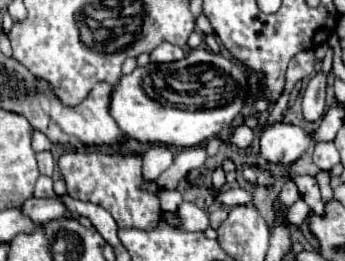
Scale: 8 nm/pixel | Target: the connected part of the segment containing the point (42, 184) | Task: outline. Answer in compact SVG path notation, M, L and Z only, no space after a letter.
M41 175L41 177L37 179L37 185L35 185L35 197L59 199L59 197L55 195L55 191L53 191L53 181L51 181L51 177L45 177L45 175Z

